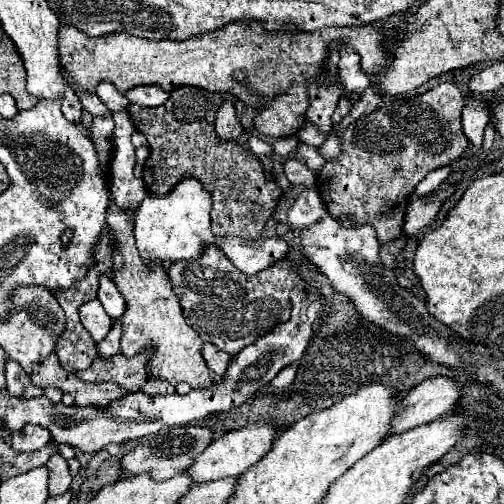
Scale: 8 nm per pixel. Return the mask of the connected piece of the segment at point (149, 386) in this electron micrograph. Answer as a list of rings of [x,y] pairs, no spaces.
[[[148,379],[140,391],[144,391],[146,395],[170,395],[174,393],[174,387],[164,379]]]

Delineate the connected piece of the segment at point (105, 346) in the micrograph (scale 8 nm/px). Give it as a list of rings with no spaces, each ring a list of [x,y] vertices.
[[[114,321],[114,327],[110,329],[108,337],[98,343],[98,355],[100,357],[108,359],[116,353],[120,353],[120,325],[118,325],[118,321]]]

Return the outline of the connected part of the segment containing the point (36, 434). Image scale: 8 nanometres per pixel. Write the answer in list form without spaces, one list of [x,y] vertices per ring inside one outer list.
[[[26,425],[22,431],[14,431],[10,437],[12,437],[14,451],[26,451],[26,453],[42,449],[52,441],[52,437],[48,435],[48,429],[40,425]]]

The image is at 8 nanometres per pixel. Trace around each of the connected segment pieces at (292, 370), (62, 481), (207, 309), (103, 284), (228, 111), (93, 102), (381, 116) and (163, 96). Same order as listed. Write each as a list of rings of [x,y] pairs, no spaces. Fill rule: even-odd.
[[[296,363],[284,367],[284,371],[280,371],[280,375],[276,375],[276,379],[272,379],[270,385],[274,385],[274,387],[288,387],[292,383],[294,375],[296,375],[296,367],[298,367]]]
[[[56,453],[46,463],[46,467],[50,471],[50,495],[66,493],[70,489],[70,483],[72,483],[72,475],[70,475],[66,459],[60,453]]]
[[[210,245],[196,261],[180,261],[172,265],[168,275],[182,305],[186,323],[200,333],[206,343],[212,343],[226,353],[232,353],[232,347],[254,343],[276,325],[288,321],[288,291],[296,287],[292,279],[302,279],[296,271],[296,263],[286,259],[276,261],[256,275],[244,275],[214,245]]]
[[[100,277],[100,289],[98,289],[98,299],[104,305],[106,313],[112,319],[120,319],[126,311],[126,299],[122,299],[124,295],[120,295],[118,287],[108,279],[108,277]]]
[[[224,101],[216,113],[216,121],[214,121],[214,127],[216,127],[216,135],[218,139],[224,139],[224,141],[230,141],[230,139],[238,139],[244,129],[240,125],[240,121],[236,119],[236,109],[232,105],[232,101]]]
[[[76,91],[84,109],[88,109],[94,117],[100,117],[100,115],[112,115],[108,109],[102,107],[102,101],[94,95],[94,93],[88,93],[88,91]]]
[[[446,81],[422,95],[414,95],[406,99],[402,97],[388,99],[376,111],[372,111],[370,115],[362,115],[356,123],[348,127],[334,125],[332,131],[340,135],[342,151],[336,159],[324,163],[322,171],[316,177],[316,189],[322,201],[326,203],[328,213],[338,219],[354,217],[354,227],[372,225],[376,229],[380,243],[390,243],[394,239],[400,239],[402,225],[404,225],[404,211],[408,207],[406,201],[412,197],[416,185],[432,169],[438,169],[458,159],[468,145],[468,139],[462,131],[460,115],[462,115],[462,93],[456,81]]]
[[[146,85],[146,87],[134,87],[126,93],[130,103],[138,103],[144,107],[158,107],[168,101],[168,93],[162,91],[156,85]]]

